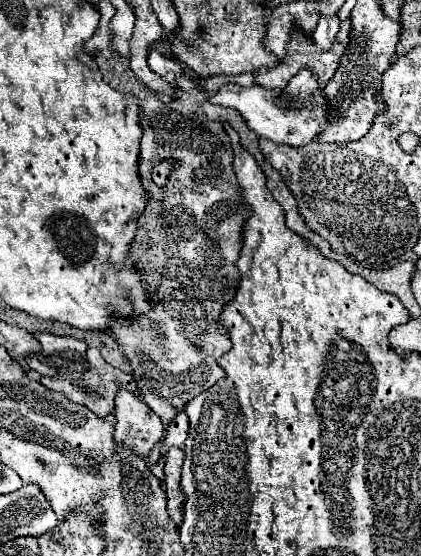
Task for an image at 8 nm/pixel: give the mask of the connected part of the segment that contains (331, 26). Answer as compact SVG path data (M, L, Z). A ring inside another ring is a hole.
M320 16L318 24L316 24L316 30L312 34L312 38L318 42L318 46L322 48L330 48L334 38L336 38L336 32L340 28L340 20L338 16Z

